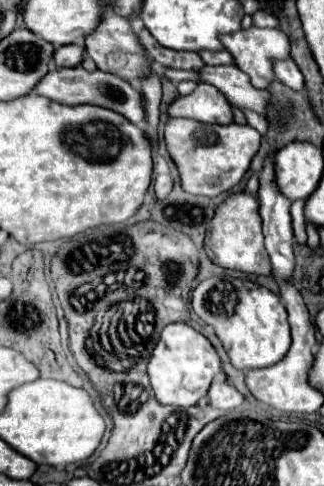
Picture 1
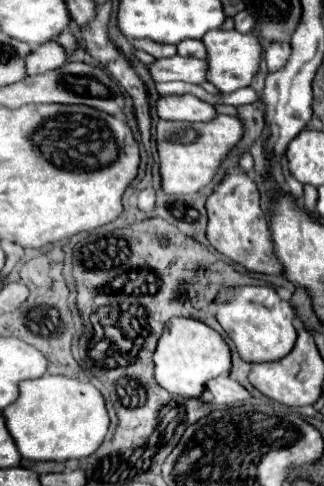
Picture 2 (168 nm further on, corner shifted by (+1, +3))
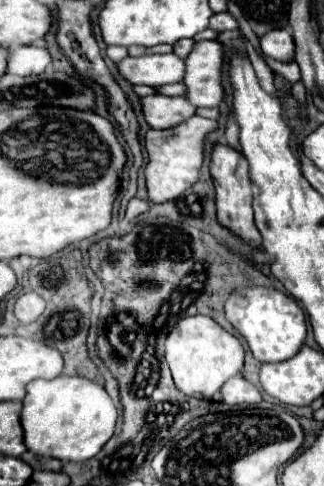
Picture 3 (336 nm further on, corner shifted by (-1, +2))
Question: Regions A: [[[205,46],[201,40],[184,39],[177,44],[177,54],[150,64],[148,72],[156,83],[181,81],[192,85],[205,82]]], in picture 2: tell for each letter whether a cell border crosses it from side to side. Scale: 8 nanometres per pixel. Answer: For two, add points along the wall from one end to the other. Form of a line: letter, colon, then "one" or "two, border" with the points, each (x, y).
A: two, border (177, 53), (183, 56), (204, 59)

